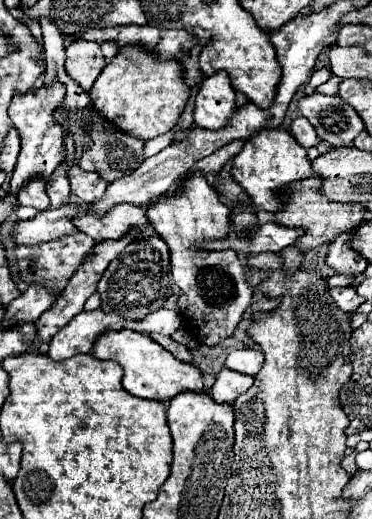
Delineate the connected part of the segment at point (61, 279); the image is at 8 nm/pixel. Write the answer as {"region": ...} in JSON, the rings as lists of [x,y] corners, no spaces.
{"region":[[[78,232],[78,234],[66,236],[66,238],[40,242],[40,244],[34,244],[34,246],[18,246],[16,248],[16,258],[18,258],[22,280],[26,280],[26,282],[44,282],[52,290],[62,292],[66,288],[66,282],[70,280],[70,276],[74,274],[78,264],[82,262],[84,254],[88,254],[94,244],[96,242],[90,236]]]}

